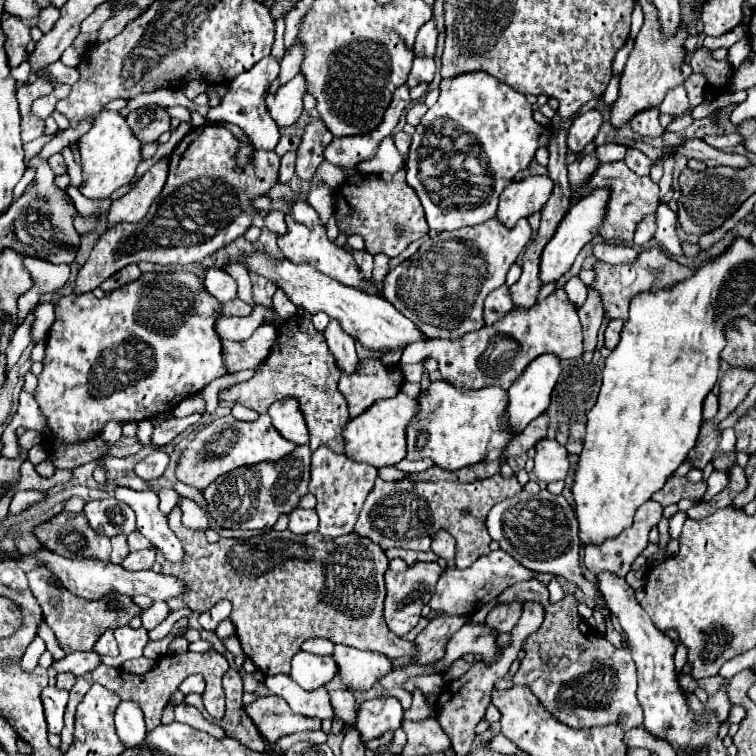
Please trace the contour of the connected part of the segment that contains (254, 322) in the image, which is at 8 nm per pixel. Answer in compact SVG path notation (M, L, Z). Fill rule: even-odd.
M256 306L254 312L246 318L238 318L238 316L222 316L218 320L218 334L226 340L232 340L232 342L242 342L242 340L248 340L252 336L252 332L262 324L262 318L266 314L266 308L264 306Z

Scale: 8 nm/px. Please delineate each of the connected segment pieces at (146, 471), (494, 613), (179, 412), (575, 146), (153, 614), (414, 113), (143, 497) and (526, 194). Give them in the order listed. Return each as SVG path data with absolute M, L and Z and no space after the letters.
M156 450L156 452L150 452L146 458L142 458L138 462L134 466L134 472L142 480L154 480L154 478L164 474L168 462L170 462L170 456L166 452L162 452L162 450Z
M512 602L512 604L502 604L490 610L490 614L486 616L486 626L490 626L490 630L496 630L498 634L510 632L514 628L514 624L520 618L520 602Z
M200 393L187 396L180 401L173 410L173 414L178 418L182 418L193 413L203 414L204 412L205 402Z
M588 110L588 112L580 114L568 130L568 138L566 138L568 152L580 154L584 150L584 146L594 140L594 136L600 130L600 124L602 124L602 112L600 110Z
M152 602L152 606L148 610L142 612L142 624L146 630L156 628L166 616L168 616L170 608L166 606L166 602Z
M418 102L418 104L412 104L410 108L408 108L408 112L406 112L406 120L408 120L408 124L412 124L412 126L416 126L420 120L422 120L422 116L426 114L426 110L428 110L428 106L424 104L424 102Z
M116 486L114 496L128 504L138 516L138 530L146 536L154 548L160 548L166 560L180 562L184 556L182 544L176 540L176 534L168 526L168 518L158 510L158 496L152 490L136 492L130 488Z
M528 176L522 182L510 182L500 196L496 220L506 228L514 228L520 218L528 218L542 210L552 188L554 184L548 176Z

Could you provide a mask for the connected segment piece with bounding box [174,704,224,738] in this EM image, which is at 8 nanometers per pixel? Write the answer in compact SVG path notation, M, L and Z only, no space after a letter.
M178 704L178 706L174 708L174 720L184 722L184 724L196 728L196 730L204 730L204 732L216 736L216 738L224 738L224 730L222 730L220 726L210 724L210 722L208 722L208 720L206 720L206 718L204 718L196 708L194 708L194 706Z

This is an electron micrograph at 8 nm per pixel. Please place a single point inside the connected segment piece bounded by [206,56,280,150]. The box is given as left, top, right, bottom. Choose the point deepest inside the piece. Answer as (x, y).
(244, 105)

